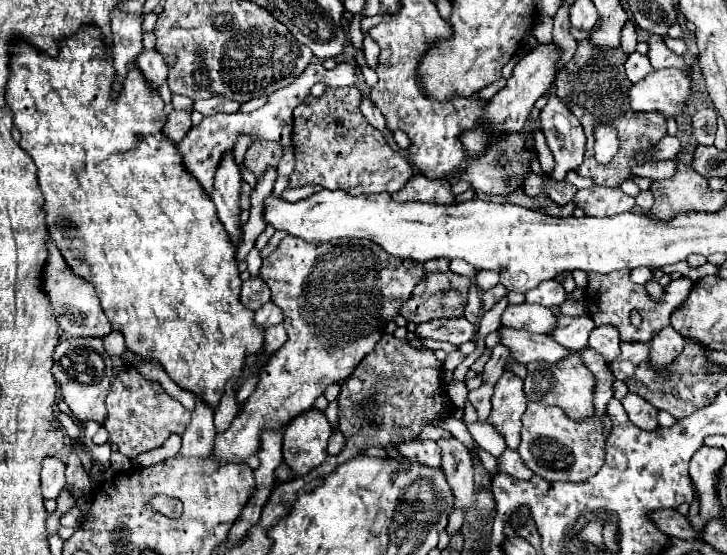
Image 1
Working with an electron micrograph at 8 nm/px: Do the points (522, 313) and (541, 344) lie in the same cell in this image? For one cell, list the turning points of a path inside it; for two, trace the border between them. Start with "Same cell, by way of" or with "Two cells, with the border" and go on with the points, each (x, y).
Two cells, with the border (501, 326), (523, 329), (524, 331), (529, 331), (537, 334), (548, 334)

